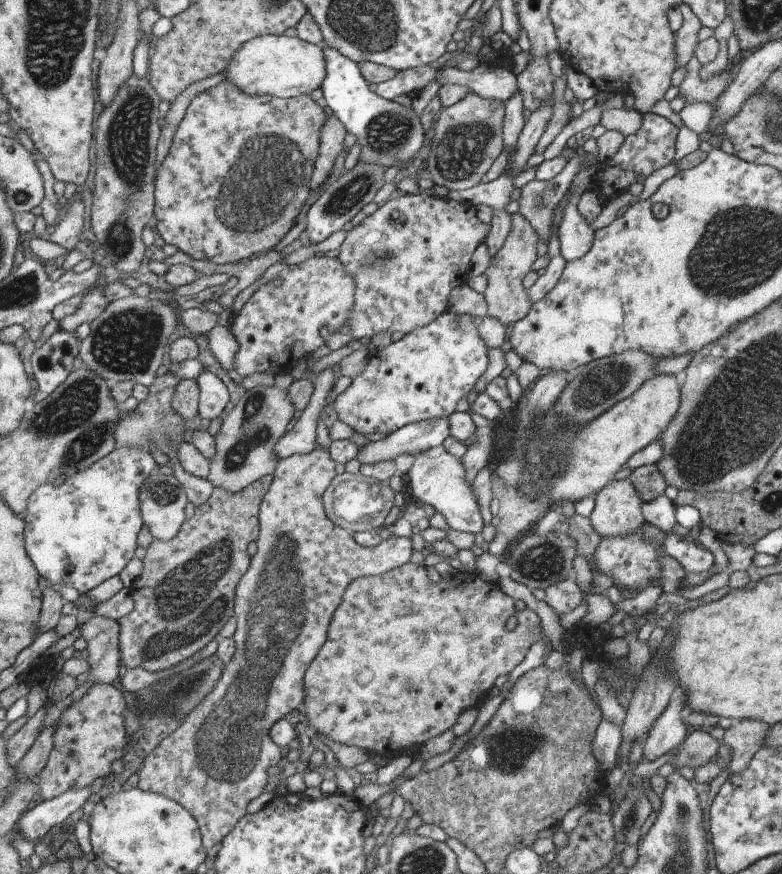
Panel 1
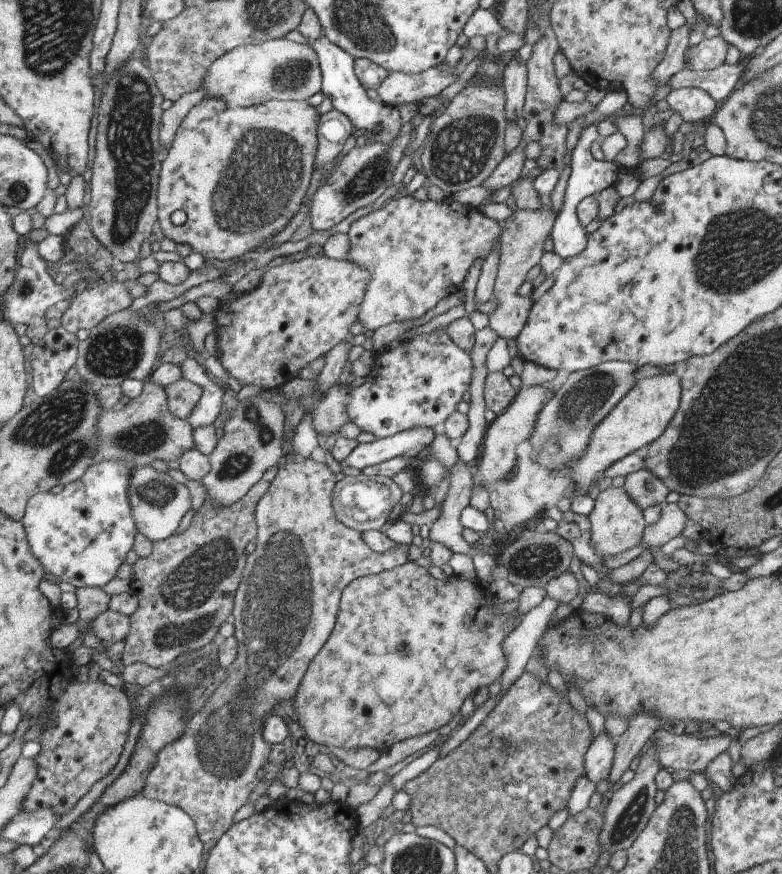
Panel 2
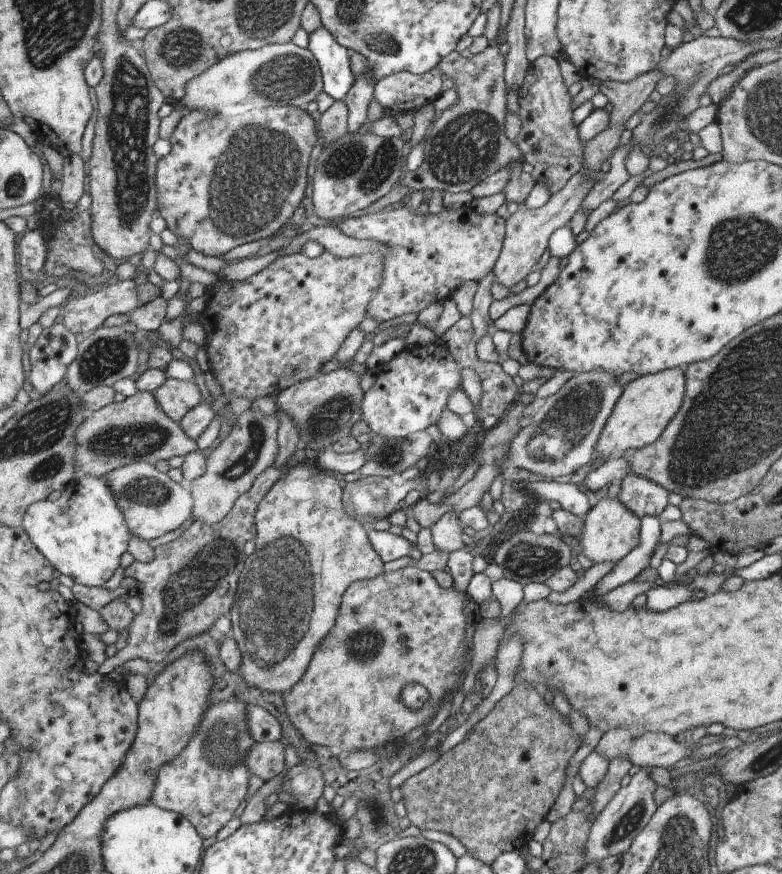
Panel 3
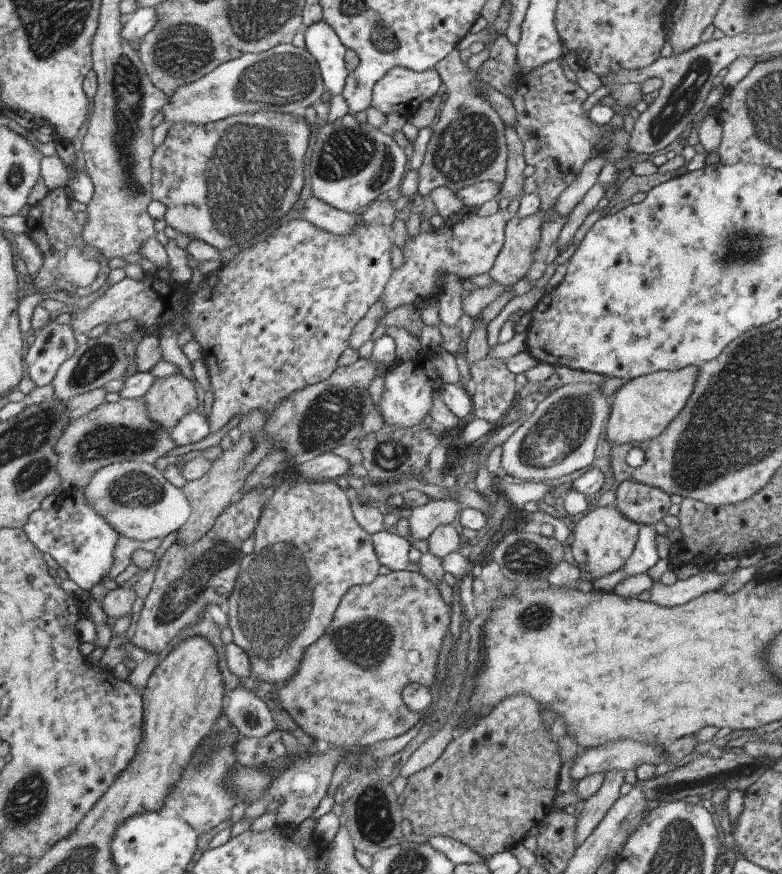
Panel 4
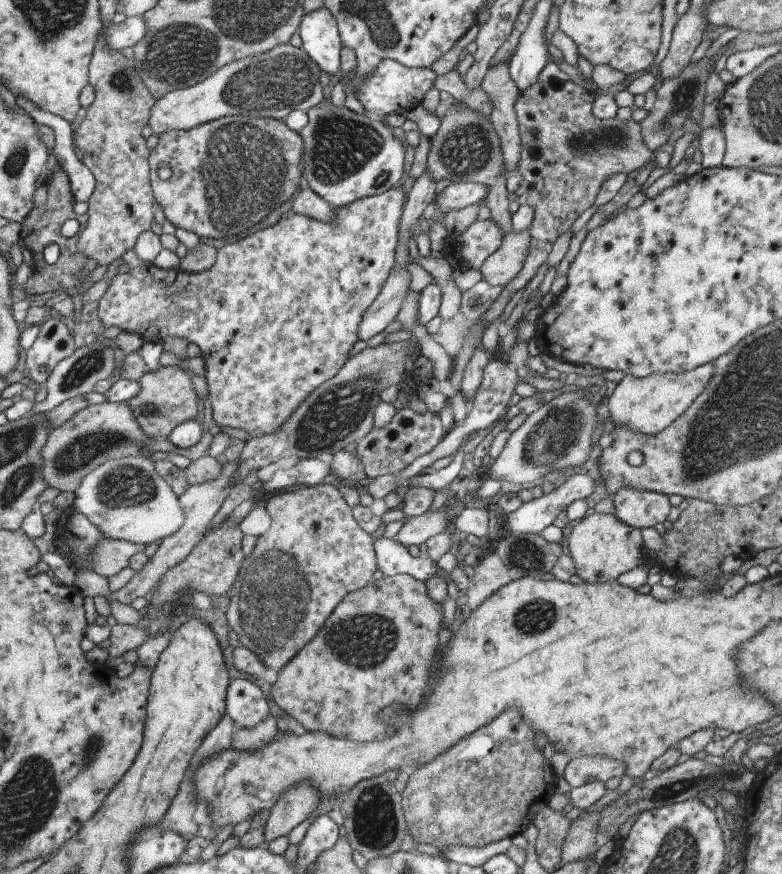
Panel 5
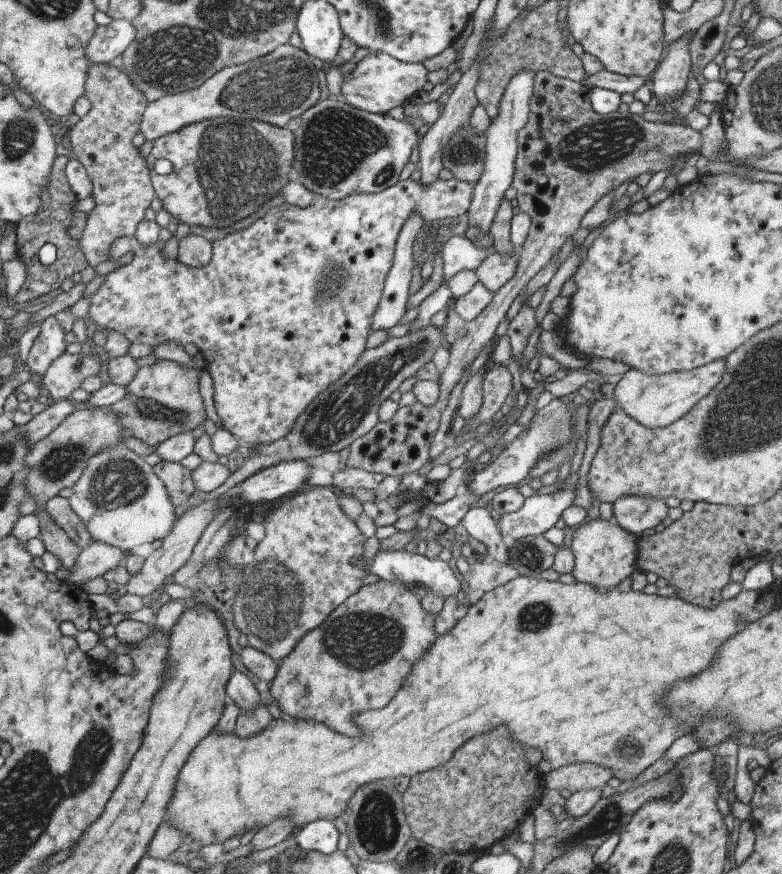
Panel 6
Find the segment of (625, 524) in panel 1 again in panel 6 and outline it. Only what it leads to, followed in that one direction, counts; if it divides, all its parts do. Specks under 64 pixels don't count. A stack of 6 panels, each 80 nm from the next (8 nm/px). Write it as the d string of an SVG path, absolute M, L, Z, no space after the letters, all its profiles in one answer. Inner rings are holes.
M599 517L577 526L572 537L569 548L574 558L571 575L575 582L589 584L599 592L607 592L616 588L621 580L629 577L637 568L638 536L625 532L619 524L609 526L608 520Z

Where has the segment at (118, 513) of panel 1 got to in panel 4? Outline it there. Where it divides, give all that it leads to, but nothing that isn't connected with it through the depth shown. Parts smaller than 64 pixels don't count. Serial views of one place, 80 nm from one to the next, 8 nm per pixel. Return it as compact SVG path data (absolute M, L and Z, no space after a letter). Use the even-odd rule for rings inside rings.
M72 488L62 494L58 508L34 510L23 525L23 532L38 549L49 554L80 589L89 590L106 576L112 563L112 552L118 534L87 503L81 489Z

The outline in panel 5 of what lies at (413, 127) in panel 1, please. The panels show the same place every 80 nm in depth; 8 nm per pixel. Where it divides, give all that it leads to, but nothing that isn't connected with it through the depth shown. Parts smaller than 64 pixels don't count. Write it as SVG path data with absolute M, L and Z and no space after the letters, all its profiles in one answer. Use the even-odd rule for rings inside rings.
M321 4L315 10L304 12L297 27L302 49L326 74L340 69L342 42L332 14Z

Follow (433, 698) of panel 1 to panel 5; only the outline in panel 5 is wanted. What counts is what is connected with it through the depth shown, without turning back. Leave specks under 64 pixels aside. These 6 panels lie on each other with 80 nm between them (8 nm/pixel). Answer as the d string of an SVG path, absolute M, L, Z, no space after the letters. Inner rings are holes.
M395 575L392 577L382 577L379 580L369 581L363 588L347 593L337 606L327 616L321 628L310 641L307 641L293 658L277 673L272 674L270 679L270 696L275 704L283 710L290 718L294 718L302 724L306 731L319 731L328 735L344 738L353 742L371 742L383 740L389 733L394 731L390 723L383 723L378 720L378 714L386 709L387 705L403 705L409 707L413 712L417 706L417 700L423 696L426 688L426 674L431 666L432 656L437 648L437 630L442 619L441 606L427 600L425 585L409 575Z

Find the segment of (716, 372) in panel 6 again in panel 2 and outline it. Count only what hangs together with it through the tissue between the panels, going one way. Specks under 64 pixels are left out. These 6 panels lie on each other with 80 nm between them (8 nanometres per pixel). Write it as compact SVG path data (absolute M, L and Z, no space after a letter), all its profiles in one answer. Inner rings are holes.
M661 372L635 382L593 429L584 455L573 462L575 466L567 477L575 482L575 488L586 492L612 462L657 439L678 409L680 392L680 378L673 373Z

